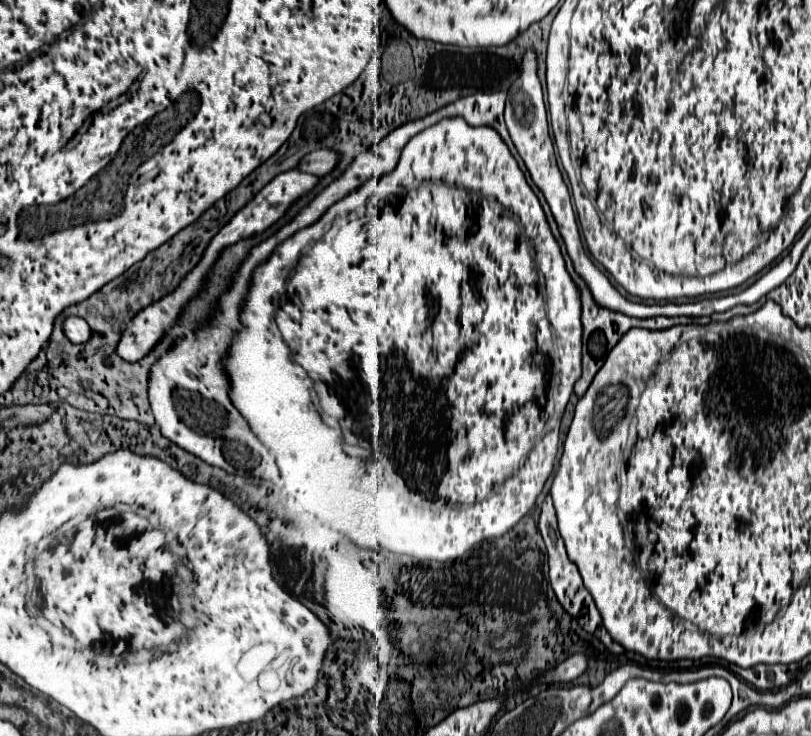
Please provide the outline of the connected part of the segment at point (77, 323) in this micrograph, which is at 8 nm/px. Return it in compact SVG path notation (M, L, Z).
M68 317L64 321L64 333L72 343L86 343L90 339L90 327L80 317Z

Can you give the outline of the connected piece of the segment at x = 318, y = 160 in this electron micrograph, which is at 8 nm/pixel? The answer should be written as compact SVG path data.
M318 149L318 151L312 151L310 155L306 155L298 167L306 173L316 175L316 177L324 177L324 175L332 173L336 165L338 165L338 153L336 151Z

